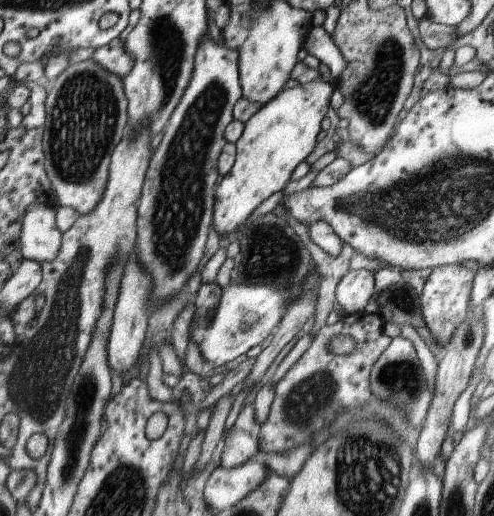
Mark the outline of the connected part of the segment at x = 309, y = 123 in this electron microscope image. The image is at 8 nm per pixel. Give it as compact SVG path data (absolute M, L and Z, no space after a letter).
M321 78L295 85L293 88L282 89L273 99L262 104L243 124L241 135L234 143L236 152L233 165L215 186L211 224L218 239L231 235L233 231L237 232L237 227L249 217L251 211L261 201L265 201L269 195L277 191L282 191L285 183L290 181L291 173L297 164L301 163L315 147L315 139L321 131L319 125L329 107L329 97L334 89L334 82L323 81Z

